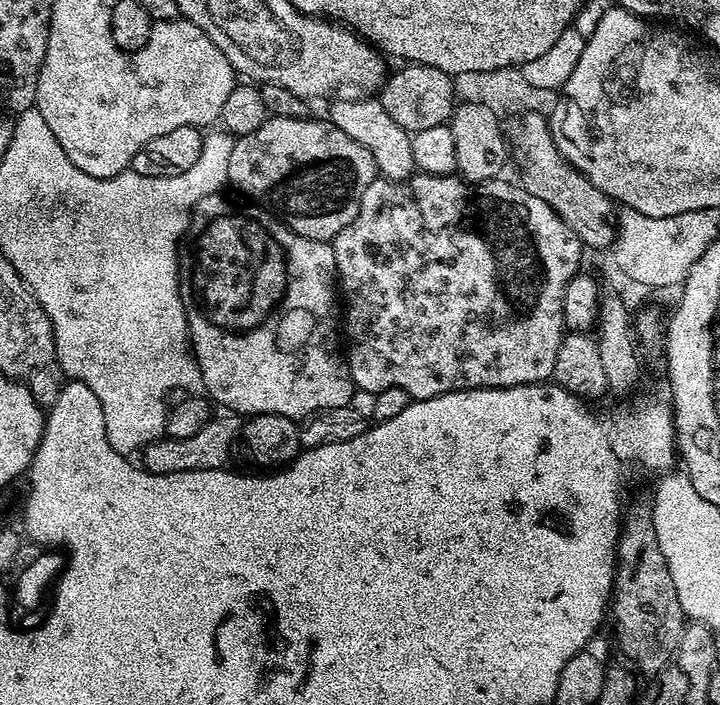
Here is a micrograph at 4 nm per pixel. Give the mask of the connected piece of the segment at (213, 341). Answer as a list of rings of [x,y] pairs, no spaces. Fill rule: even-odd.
[[[267,210],[252,211],[256,212],[224,212],[221,216],[214,217],[201,230],[200,237],[196,240],[196,253],[192,256],[192,300],[190,296],[190,303],[187,305],[188,338],[192,355],[200,367],[204,392],[224,407],[221,409],[244,418],[258,414],[282,414],[299,421],[328,408],[351,405],[354,385],[352,375],[348,373],[348,361],[342,351],[342,336],[338,331],[338,277],[331,243],[327,240],[302,238],[302,234],[288,231],[284,221]]]

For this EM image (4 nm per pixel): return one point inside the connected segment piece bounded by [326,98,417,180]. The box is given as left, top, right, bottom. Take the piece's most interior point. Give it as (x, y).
(366, 121)

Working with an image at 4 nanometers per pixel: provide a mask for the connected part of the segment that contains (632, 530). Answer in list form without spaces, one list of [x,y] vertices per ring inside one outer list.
[[[647,499],[634,501],[622,512],[610,616],[616,619],[616,638],[620,642],[620,652],[637,673],[645,672],[645,677],[651,678],[668,667],[680,646],[686,617],[682,602],[678,602],[678,590],[674,590],[674,578],[670,578],[670,566],[666,566],[662,546],[658,546],[652,505]]]

